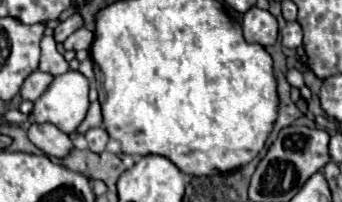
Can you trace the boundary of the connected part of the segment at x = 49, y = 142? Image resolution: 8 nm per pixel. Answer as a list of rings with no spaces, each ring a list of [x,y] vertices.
[[[50,123],[40,125],[40,127],[30,125],[28,137],[30,137],[30,141],[32,141],[38,149],[42,149],[48,157],[64,159],[64,157],[74,149],[72,139],[70,139],[64,131],[60,131],[58,127],[52,127]]]

